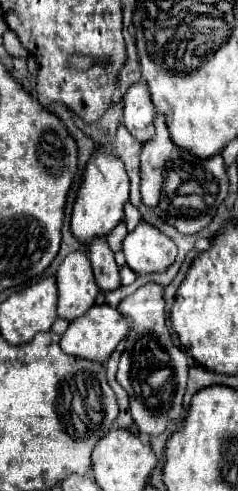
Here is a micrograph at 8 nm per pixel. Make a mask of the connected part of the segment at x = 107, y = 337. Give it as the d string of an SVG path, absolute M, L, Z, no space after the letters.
M108 303L94 305L94 307L90 307L90 311L86 311L86 315L70 321L66 333L62 335L60 347L62 347L62 351L66 351L68 355L104 363L104 361L112 355L112 351L116 349L116 345L128 335L128 329L130 329L130 327L128 327L126 315L122 315L116 307L112 307L112 305L108 305Z

